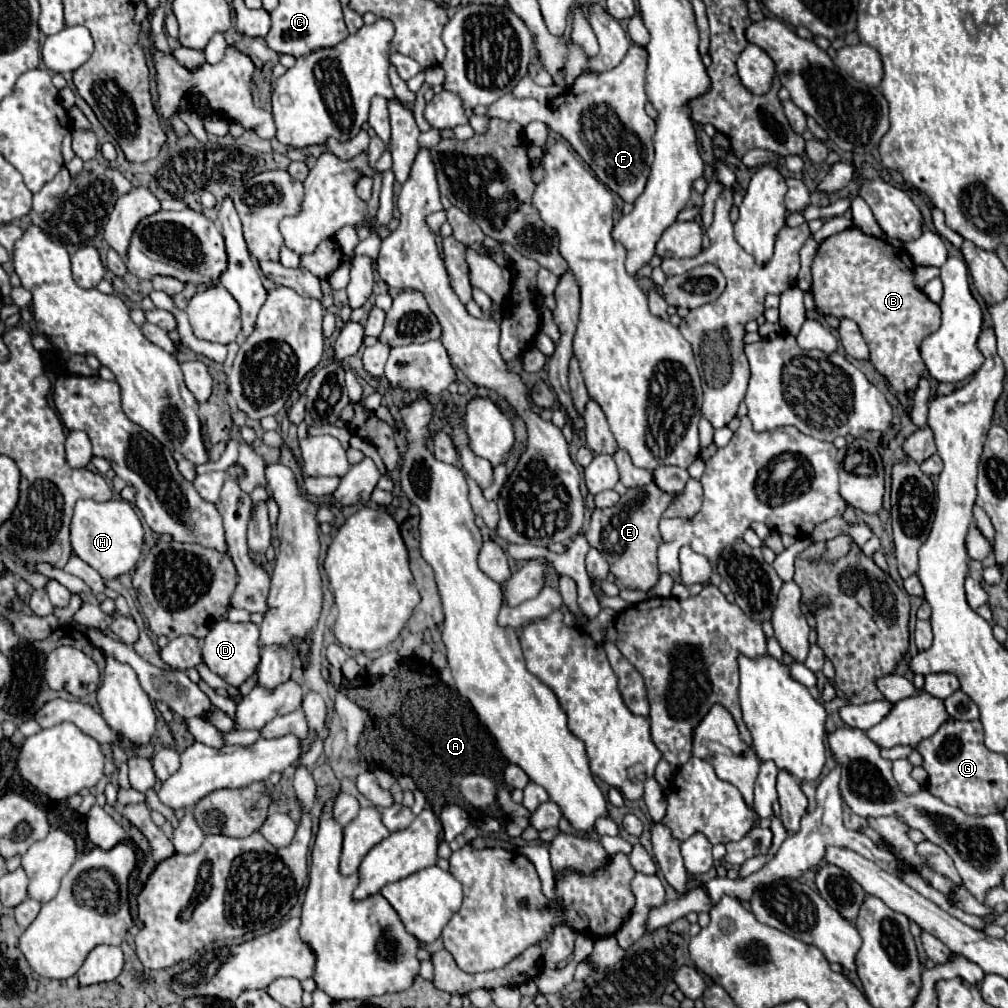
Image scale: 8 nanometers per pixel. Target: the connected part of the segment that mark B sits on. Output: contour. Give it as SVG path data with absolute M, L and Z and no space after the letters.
M851 226L835 236L829 236L819 244L817 256L813 260L813 298L819 314L831 314L835 318L851 318L861 328L861 334L871 352L871 364L879 374L883 374L897 394L909 394L917 388L919 378L925 372L925 362L919 354L919 344L925 336L933 334L941 324L941 308L931 302L923 290L913 284L913 260L909 254L895 252L885 240L867 236L859 228Z

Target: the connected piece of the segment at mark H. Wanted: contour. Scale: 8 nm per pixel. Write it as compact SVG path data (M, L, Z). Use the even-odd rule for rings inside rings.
M79 500L75 504L75 514L71 518L73 552L91 568L95 568L105 580L119 578L135 568L141 556L143 536L145 530L141 526L139 516L125 500L107 500L107 502Z

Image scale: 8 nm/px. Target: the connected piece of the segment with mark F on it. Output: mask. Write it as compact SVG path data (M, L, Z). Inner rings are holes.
M631 44L627 56L617 68L601 74L579 76L567 90L565 102L559 106L543 106L535 98L517 100L511 94L505 94L487 106L485 116L501 120L515 118L523 126L531 120L545 122L553 132L573 146L573 150L589 164L589 168L605 186L609 186L625 202L635 202L645 188L649 168L653 164L655 120L651 120L645 112L645 68L645 48Z

